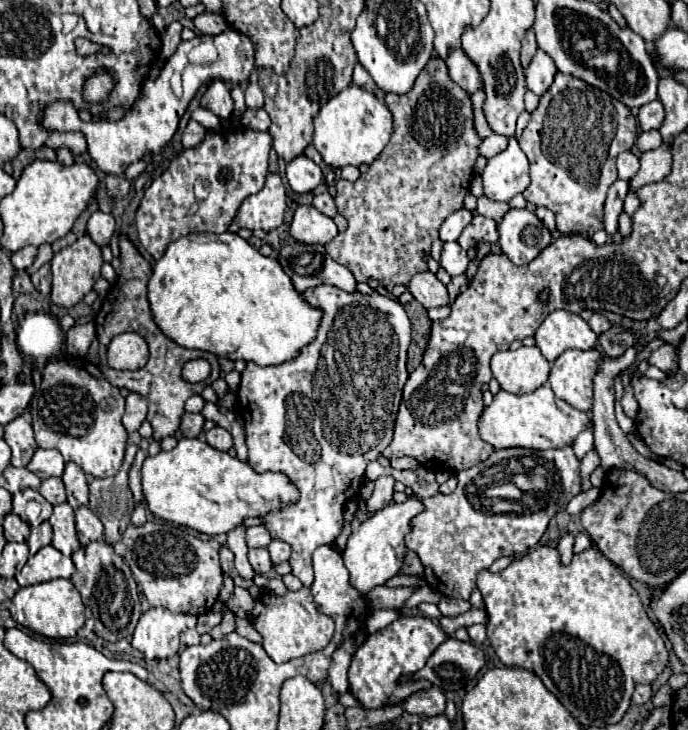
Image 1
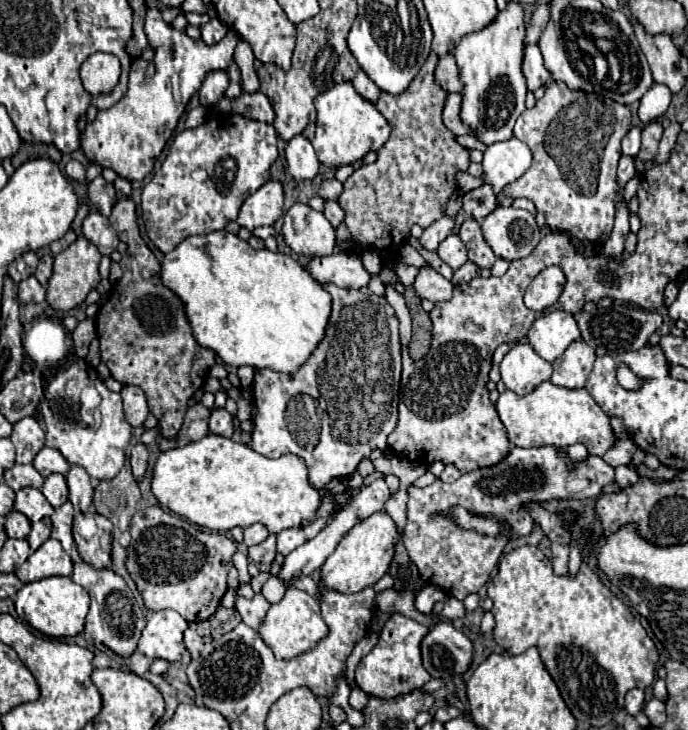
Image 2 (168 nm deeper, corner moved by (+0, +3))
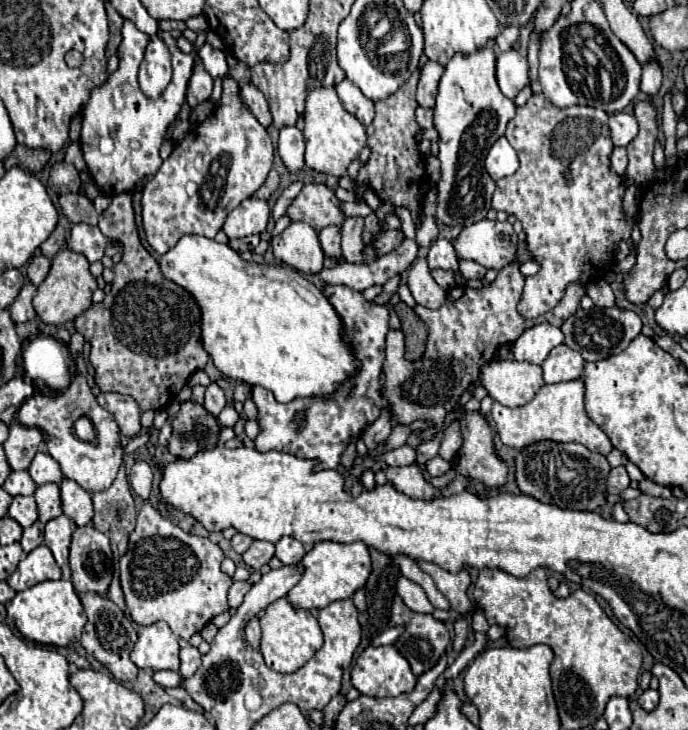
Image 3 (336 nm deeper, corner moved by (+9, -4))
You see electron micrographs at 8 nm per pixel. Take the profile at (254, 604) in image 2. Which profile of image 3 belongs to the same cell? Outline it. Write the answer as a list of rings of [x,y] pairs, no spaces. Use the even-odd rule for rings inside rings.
[[[252,618],[246,626],[246,640],[254,650],[260,648],[260,632],[262,630],[260,630],[260,624],[258,624],[258,618]]]

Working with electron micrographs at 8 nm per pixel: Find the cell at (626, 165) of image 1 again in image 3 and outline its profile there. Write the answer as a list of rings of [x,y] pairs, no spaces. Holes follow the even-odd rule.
[[[628,112],[612,114],[608,118],[608,126],[610,126],[610,138],[614,146],[628,146],[636,138],[636,132],[638,132],[636,118]]]

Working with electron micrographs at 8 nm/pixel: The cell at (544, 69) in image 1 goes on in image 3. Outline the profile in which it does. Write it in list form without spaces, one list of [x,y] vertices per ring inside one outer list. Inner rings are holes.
[[[516,50],[496,54],[496,80],[504,96],[510,100],[526,86],[528,82],[528,62]]]

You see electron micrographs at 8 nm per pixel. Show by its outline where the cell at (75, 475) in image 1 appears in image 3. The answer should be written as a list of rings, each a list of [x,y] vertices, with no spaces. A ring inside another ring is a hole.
[[[62,480],[60,490],[62,490],[62,510],[64,510],[64,514],[70,520],[74,520],[76,526],[90,524],[90,520],[94,516],[90,492],[86,492],[82,486],[78,486],[72,480]]]

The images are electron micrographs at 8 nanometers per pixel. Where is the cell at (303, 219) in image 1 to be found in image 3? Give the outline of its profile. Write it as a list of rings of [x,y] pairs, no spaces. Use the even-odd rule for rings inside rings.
[[[292,222],[282,234],[272,238],[274,258],[282,264],[302,272],[318,274],[324,264],[324,252],[318,242],[318,234],[304,222]]]

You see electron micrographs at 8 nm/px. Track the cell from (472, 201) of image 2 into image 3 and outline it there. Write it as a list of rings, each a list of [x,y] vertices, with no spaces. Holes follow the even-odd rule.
[[[494,42],[470,56],[456,54],[448,62],[444,76],[440,78],[434,106],[434,128],[440,134],[440,180],[432,182],[432,188],[436,188],[438,194],[438,222],[446,226],[468,226],[486,218],[496,184],[488,172],[484,172],[484,158],[492,144],[504,134],[514,112],[514,102],[508,100],[496,84]]]

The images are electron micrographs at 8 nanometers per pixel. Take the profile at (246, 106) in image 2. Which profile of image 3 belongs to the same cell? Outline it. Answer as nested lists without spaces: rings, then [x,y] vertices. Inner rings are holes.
[[[246,84],[246,86],[242,88],[242,96],[244,96],[244,100],[246,100],[248,108],[252,110],[252,114],[260,120],[260,124],[262,124],[264,128],[266,128],[266,126],[270,126],[272,116],[270,116],[268,102],[266,102],[266,98],[262,96],[262,92],[260,92],[254,84]]]

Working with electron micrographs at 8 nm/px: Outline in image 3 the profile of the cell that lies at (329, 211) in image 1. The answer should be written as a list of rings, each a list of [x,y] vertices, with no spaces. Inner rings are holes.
[[[324,228],[320,234],[322,252],[328,258],[334,258],[336,262],[342,262],[342,250],[340,250],[340,230],[338,228]]]

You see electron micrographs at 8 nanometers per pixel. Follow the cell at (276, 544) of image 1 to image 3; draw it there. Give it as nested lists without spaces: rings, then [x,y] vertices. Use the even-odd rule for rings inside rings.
[[[284,536],[278,544],[276,544],[276,558],[280,558],[284,564],[296,564],[302,560],[302,556],[306,554],[306,548],[302,546],[302,542]]]

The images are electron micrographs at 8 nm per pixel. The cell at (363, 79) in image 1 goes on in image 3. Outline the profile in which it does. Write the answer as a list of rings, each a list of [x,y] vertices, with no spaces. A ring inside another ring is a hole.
[[[342,80],[338,82],[336,86],[336,92],[338,92],[338,98],[342,102],[342,106],[354,114],[364,126],[368,126],[372,120],[374,120],[374,102],[368,100],[352,82],[348,80]]]

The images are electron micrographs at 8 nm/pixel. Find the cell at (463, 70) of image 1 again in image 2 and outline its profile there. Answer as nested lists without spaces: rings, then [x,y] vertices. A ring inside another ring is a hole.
[[[453,53],[439,59],[439,65],[435,69],[435,77],[437,77],[437,83],[443,89],[455,91],[455,93],[463,91],[463,81],[459,79],[459,67],[457,67],[457,61],[455,61]]]

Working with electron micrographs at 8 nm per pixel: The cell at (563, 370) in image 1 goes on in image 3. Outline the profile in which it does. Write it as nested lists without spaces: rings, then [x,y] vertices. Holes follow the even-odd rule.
[[[560,344],[552,348],[548,358],[542,362],[544,370],[544,382],[546,384],[558,384],[558,382],[568,382],[580,378],[584,370],[584,360],[580,352],[572,352],[572,348]]]

